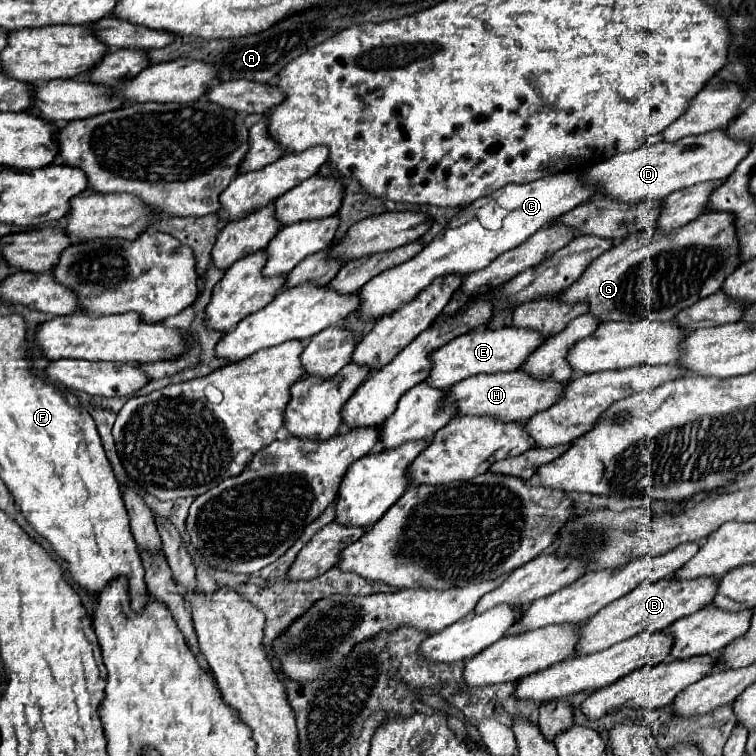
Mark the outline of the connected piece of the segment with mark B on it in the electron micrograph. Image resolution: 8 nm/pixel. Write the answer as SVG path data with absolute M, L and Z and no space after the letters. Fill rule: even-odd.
M664 579L656 583L650 583L650 581L640 583L634 591L612 601L580 627L574 655L592 655L592 651L608 649L610 645L630 639L632 635L640 631L664 631L676 619L688 617L700 611L702 607L710 605L712 591L716 591L716 579L696 579L696 581ZM588 647L596 647L596 649L588 653Z

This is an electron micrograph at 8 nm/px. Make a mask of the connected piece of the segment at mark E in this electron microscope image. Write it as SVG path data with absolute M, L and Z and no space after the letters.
M500 327L496 331L470 331L466 335L460 335L452 339L452 343L446 343L444 347L432 351L428 355L432 369L428 377L424 379L426 385L436 389L448 389L452 383L458 383L462 379L480 375L480 373L500 373L500 371L516 371L524 357L528 357L536 347L540 347L540 339L532 335L530 331L516 331L514 327Z

